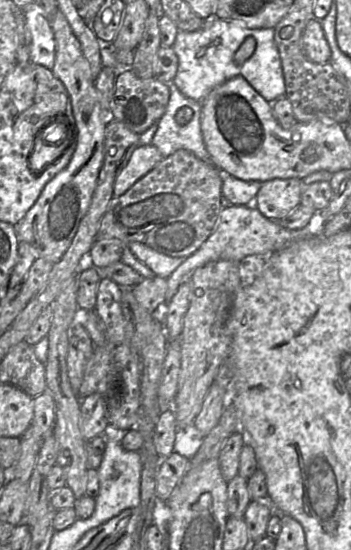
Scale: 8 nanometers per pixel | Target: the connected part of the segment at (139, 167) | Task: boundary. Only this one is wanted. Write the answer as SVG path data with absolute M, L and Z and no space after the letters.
M152 144L135 148L128 163L116 177L113 190L114 197L124 194L140 178L150 172L163 158L163 155Z

